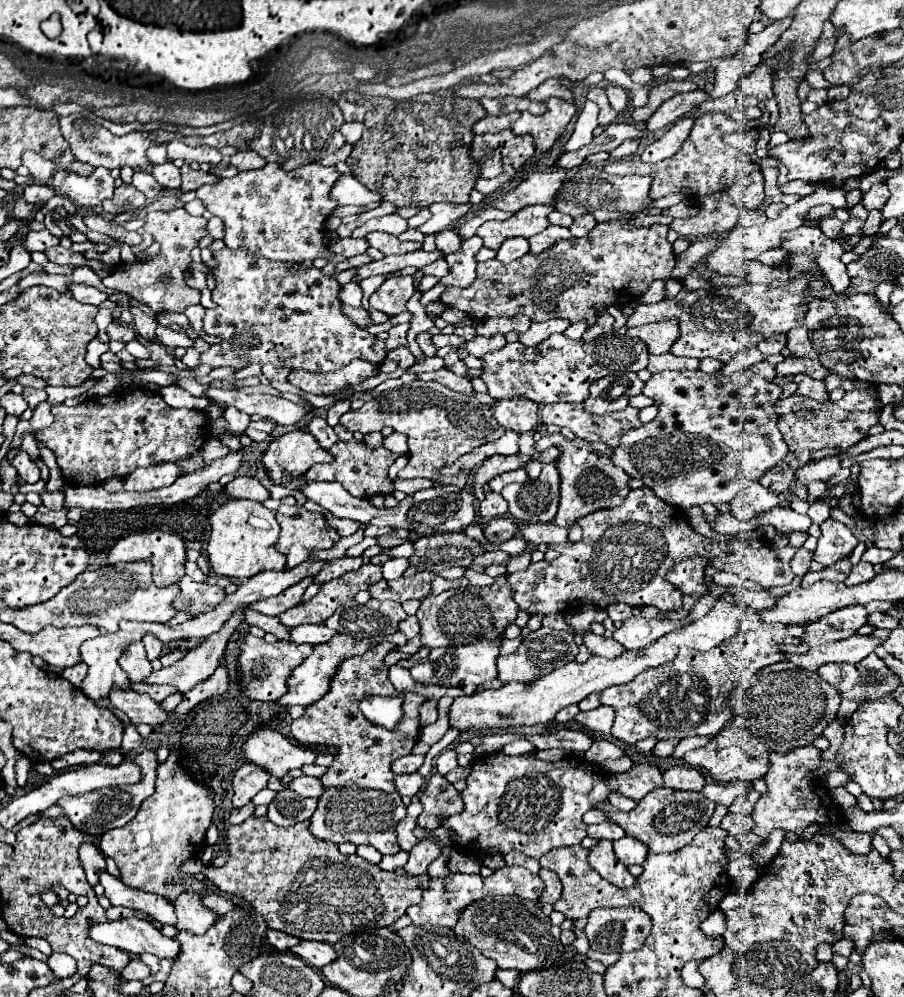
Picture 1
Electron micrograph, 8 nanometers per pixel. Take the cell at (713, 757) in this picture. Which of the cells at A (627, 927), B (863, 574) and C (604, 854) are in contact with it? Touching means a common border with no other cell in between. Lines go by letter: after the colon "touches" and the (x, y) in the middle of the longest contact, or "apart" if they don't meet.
A: apart
B: apart
C: apart

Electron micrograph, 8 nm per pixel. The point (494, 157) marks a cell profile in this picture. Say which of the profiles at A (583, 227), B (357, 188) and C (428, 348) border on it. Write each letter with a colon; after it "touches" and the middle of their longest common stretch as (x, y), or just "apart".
A: apart
B: apart
C: apart

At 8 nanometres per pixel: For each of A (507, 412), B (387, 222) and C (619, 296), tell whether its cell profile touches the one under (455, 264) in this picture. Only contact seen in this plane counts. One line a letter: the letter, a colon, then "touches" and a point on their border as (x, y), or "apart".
A: apart
B: apart
C: touches (470, 284)

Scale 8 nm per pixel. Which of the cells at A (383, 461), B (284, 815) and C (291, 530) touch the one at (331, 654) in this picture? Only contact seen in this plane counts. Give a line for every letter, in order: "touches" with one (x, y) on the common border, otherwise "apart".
A: apart
B: apart
C: apart

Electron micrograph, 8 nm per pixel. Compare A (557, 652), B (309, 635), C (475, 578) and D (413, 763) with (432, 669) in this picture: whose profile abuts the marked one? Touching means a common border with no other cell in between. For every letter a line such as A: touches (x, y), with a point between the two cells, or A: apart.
A: touches (496, 666)
B: apart
C: apart
D: apart

